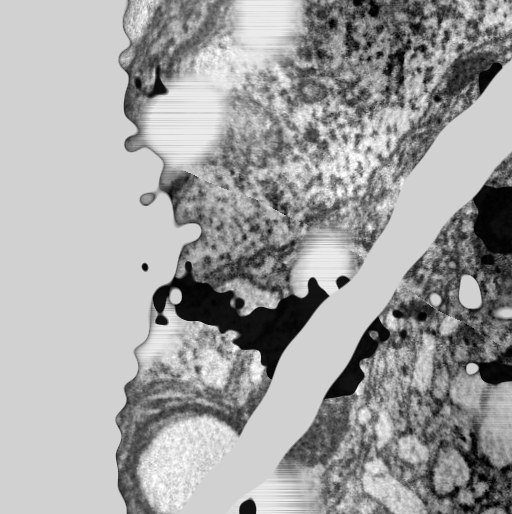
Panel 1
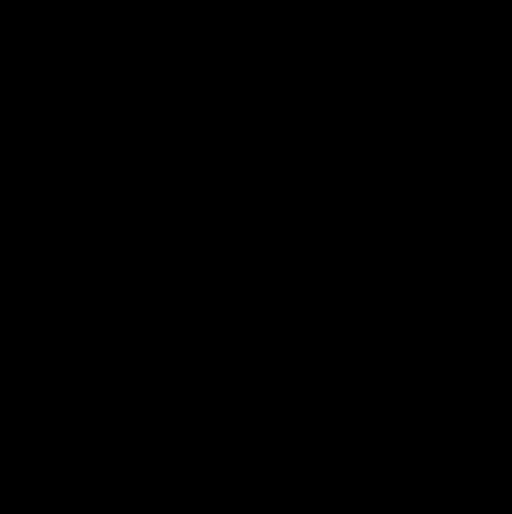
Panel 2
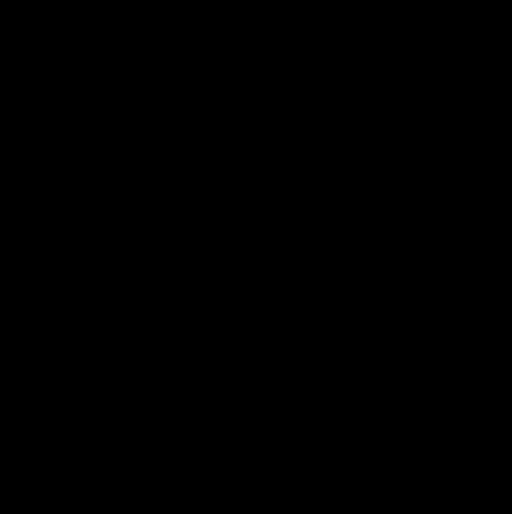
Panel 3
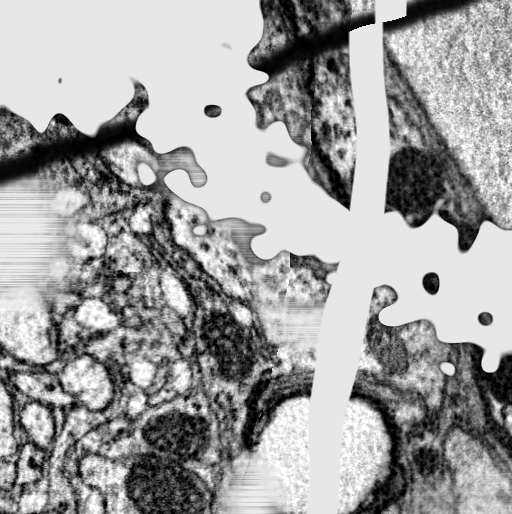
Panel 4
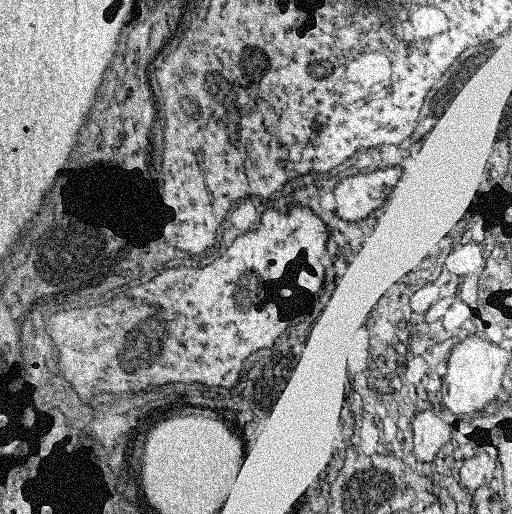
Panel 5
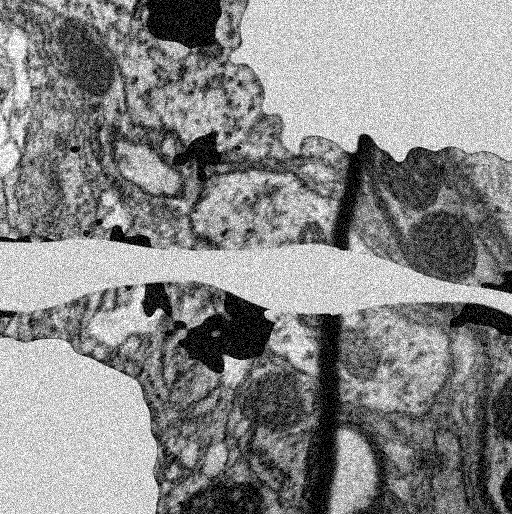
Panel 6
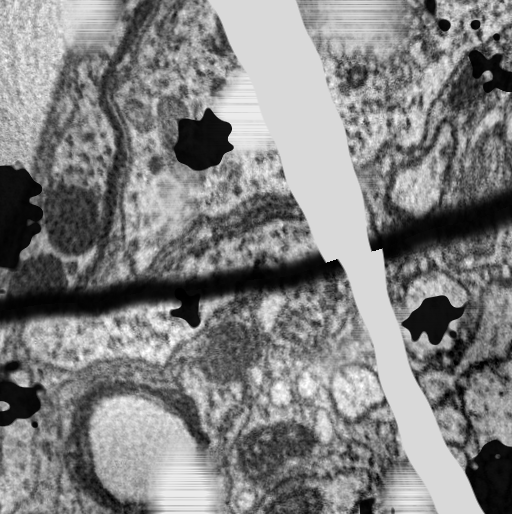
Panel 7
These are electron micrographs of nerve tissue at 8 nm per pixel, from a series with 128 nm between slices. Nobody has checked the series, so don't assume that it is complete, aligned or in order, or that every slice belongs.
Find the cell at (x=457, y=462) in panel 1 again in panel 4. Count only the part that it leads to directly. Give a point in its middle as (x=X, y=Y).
(x=86, y=381)

